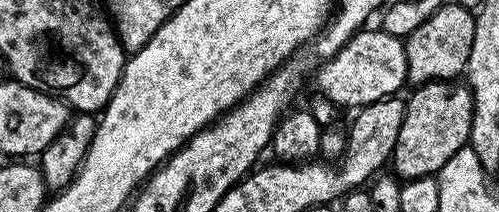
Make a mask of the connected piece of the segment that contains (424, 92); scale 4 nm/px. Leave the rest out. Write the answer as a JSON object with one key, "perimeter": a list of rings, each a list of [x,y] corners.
{"perimeter":[[[462,80],[427,81],[414,92],[411,98],[406,98],[401,131],[397,131],[397,143],[390,160],[395,176],[403,181],[438,175],[445,163],[449,163],[449,159],[453,159],[453,155],[457,155],[457,151],[461,151],[470,142],[473,123],[473,95]]]}

